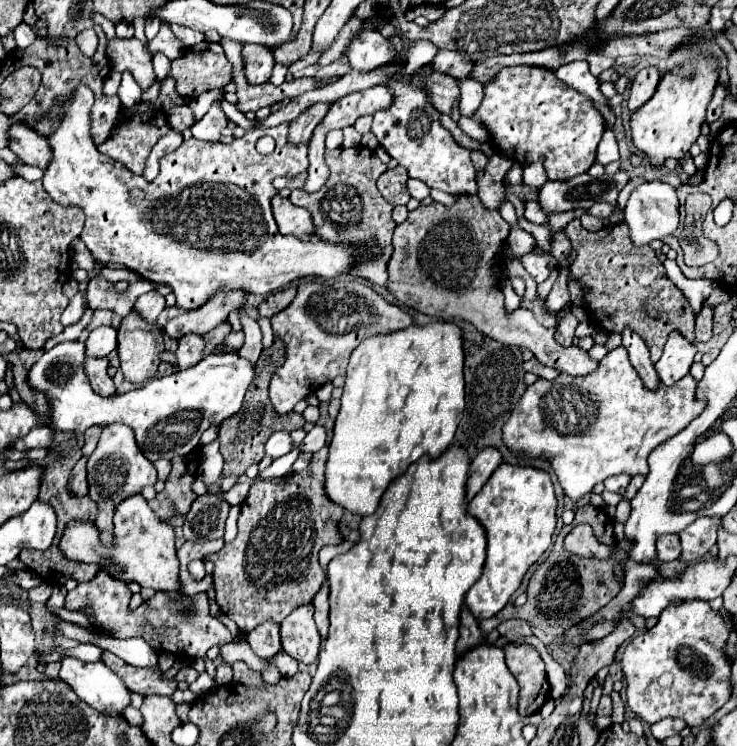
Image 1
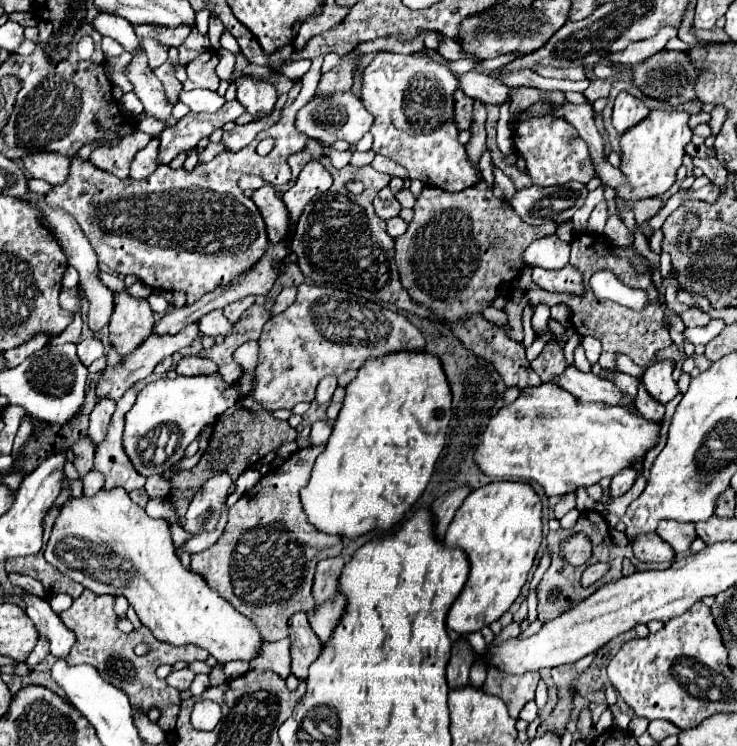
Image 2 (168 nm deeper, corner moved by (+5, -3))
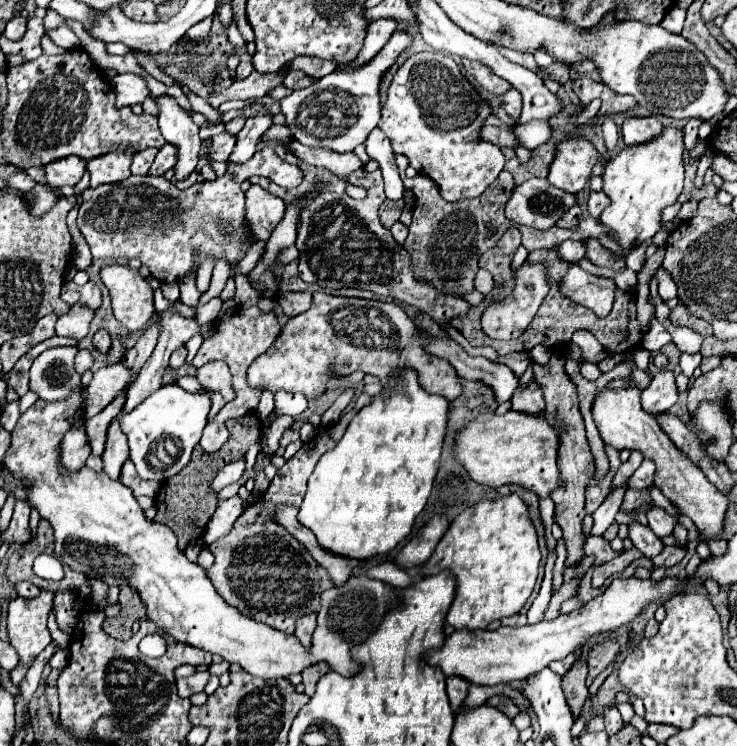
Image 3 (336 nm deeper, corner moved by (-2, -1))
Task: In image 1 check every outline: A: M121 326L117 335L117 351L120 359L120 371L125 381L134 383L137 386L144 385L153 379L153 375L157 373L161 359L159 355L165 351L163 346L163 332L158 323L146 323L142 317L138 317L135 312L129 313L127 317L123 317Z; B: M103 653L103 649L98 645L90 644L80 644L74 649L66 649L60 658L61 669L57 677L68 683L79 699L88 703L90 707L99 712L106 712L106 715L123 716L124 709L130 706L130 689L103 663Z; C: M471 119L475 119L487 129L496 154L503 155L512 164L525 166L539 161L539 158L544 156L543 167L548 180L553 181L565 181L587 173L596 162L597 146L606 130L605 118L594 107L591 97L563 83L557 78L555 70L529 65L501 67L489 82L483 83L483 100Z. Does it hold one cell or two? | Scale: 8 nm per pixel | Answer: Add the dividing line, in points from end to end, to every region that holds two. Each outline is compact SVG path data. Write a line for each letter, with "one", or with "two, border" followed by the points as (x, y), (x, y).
A: one
B: two, border (63, 654), (75, 656), (84, 661), (101, 659)
C: one

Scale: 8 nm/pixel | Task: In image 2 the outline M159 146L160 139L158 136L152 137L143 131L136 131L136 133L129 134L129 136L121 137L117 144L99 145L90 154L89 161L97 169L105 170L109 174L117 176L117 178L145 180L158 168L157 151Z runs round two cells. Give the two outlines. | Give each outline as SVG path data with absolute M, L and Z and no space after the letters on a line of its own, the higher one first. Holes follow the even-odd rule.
M143 131L121 137L120 141L114 145L99 145L92 151L89 161L97 169L105 170L117 178L128 179L130 163L139 150L148 145L152 140L150 134Z
M158 136L153 137L147 146L139 150L134 156L129 167L129 178L131 180L145 180L158 168L157 151L160 146Z

